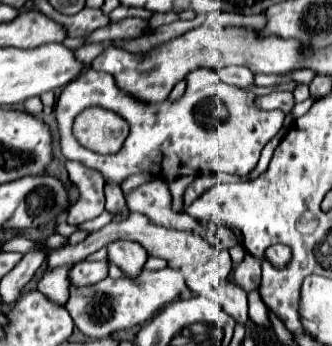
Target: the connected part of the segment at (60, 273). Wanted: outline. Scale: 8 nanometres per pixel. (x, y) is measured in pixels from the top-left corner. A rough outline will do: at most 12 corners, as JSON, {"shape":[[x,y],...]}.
{"shape":[[72,265],[42,269],[38,289],[66,305]]}

